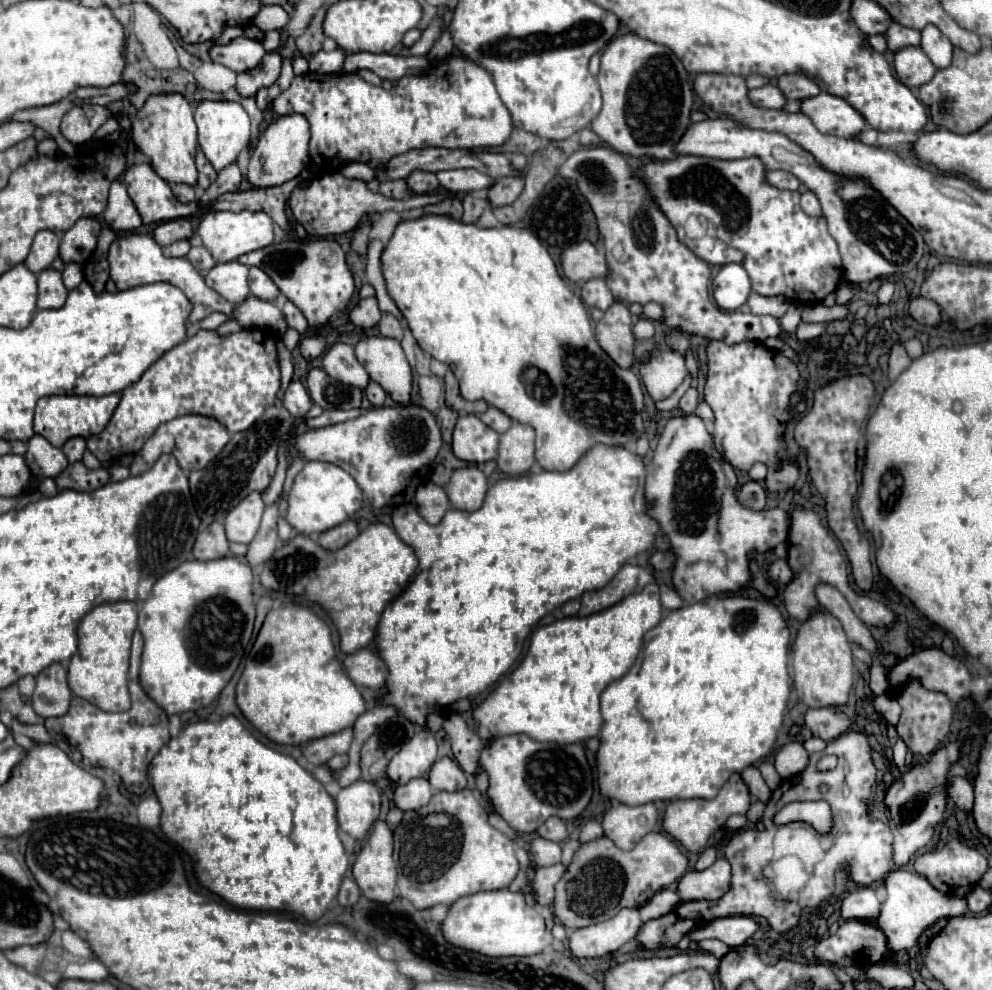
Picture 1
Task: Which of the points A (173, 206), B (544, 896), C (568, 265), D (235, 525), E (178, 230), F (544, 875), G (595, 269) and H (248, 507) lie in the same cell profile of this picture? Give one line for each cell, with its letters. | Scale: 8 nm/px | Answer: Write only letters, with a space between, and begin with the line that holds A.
A
B F
C G
D H
E

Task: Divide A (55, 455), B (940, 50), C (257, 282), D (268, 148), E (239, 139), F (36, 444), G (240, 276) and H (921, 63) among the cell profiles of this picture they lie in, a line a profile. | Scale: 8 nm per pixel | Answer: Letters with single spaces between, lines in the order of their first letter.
A F
B
C
D
E
G
H

